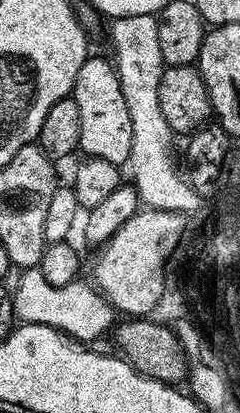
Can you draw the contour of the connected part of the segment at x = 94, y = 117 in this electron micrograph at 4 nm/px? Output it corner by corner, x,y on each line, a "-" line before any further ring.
89,56
85,64
81,64
81,72
77,72
73,97
81,111
79,150
93,158
123,164
128,161
133,145
133,124
130,123
129,107
122,94
116,67
108,62

